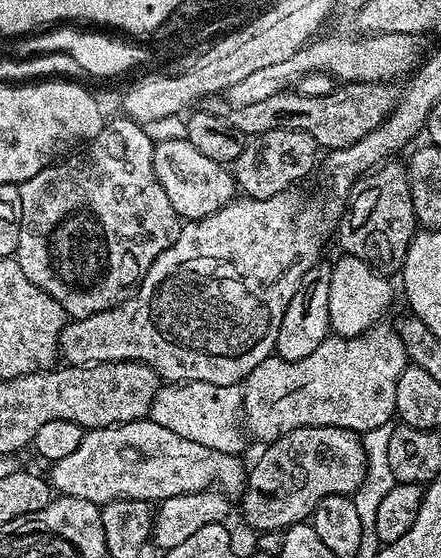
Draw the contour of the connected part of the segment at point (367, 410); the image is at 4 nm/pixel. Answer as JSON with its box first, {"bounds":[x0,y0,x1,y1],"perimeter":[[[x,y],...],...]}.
{"bounds":[242,322,409,442],"perimeter":[[[380,322],[362,336],[328,335],[327,339],[309,354],[309,358],[300,360],[282,360],[278,354],[265,358],[247,375],[242,383],[246,427],[250,435],[262,442],[270,442],[289,434],[298,428],[344,428],[350,432],[367,433],[375,427],[391,424],[395,416],[397,402],[397,382],[409,366],[407,351],[402,335]]]}

